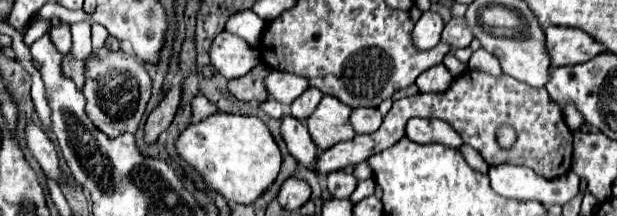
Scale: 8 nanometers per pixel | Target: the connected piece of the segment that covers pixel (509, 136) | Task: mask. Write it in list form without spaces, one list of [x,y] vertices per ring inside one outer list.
[[[503,125],[498,129],[498,143],[504,147],[510,147],[516,141],[515,130],[509,125]]]

